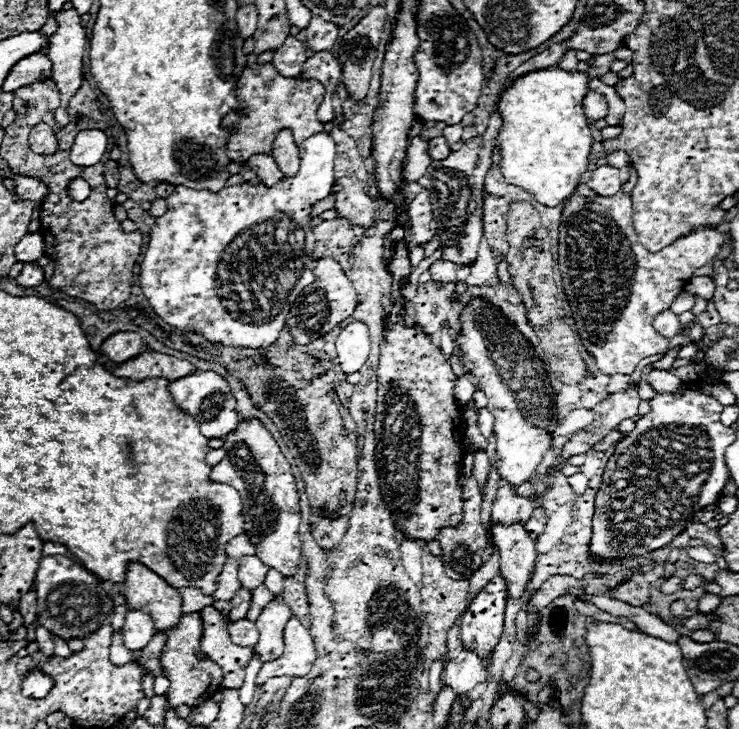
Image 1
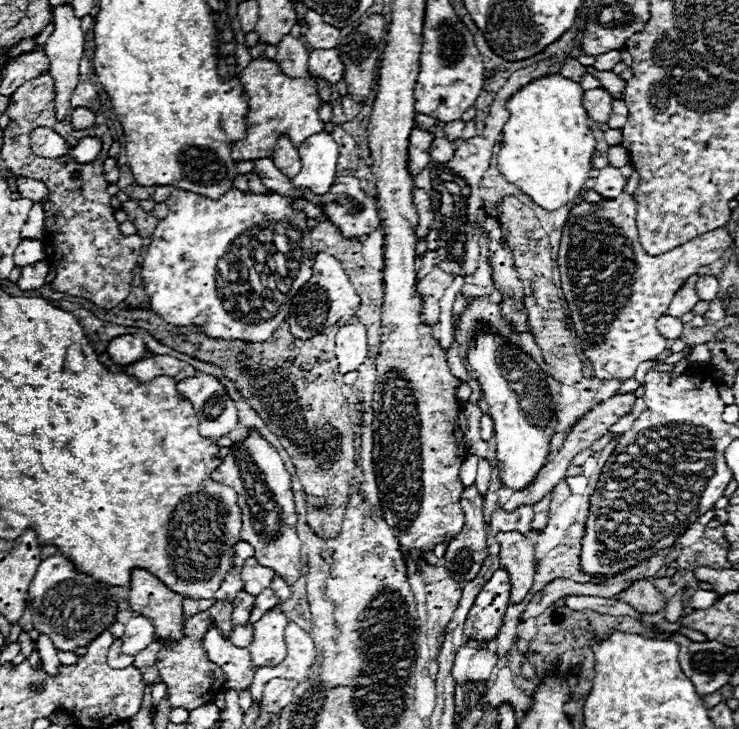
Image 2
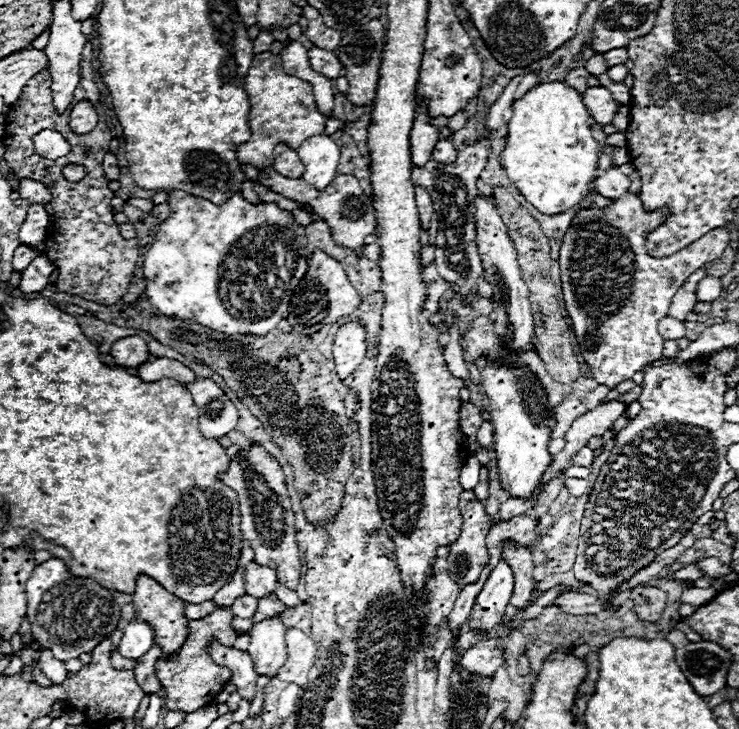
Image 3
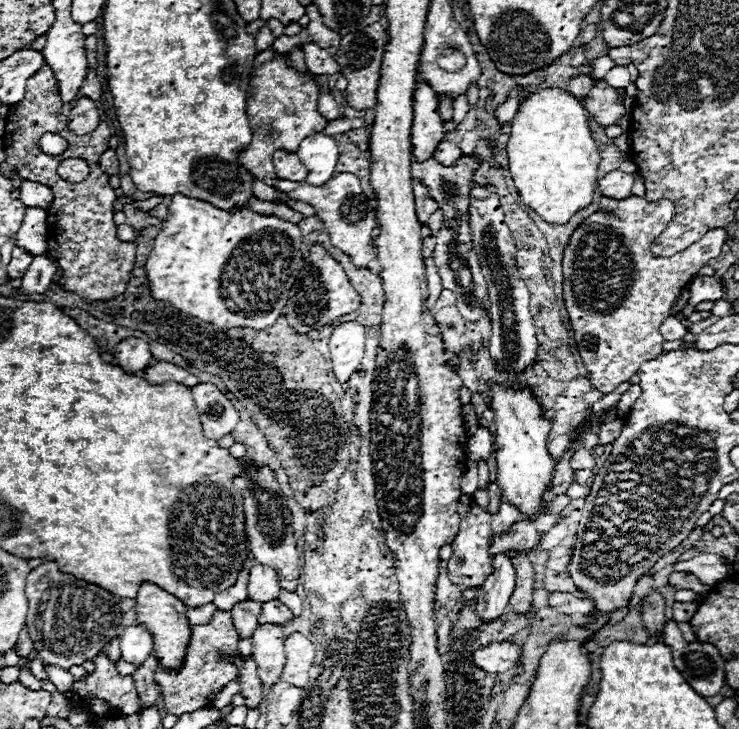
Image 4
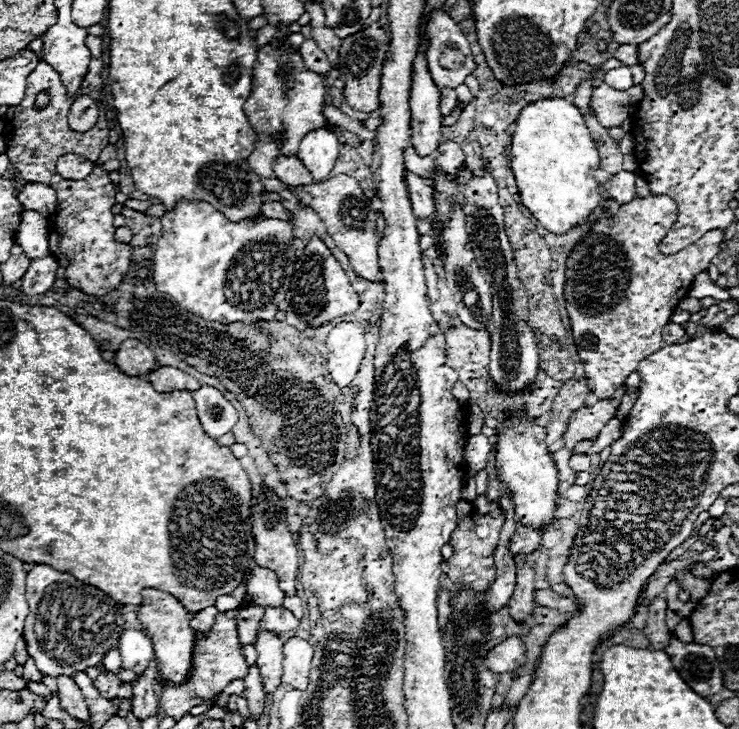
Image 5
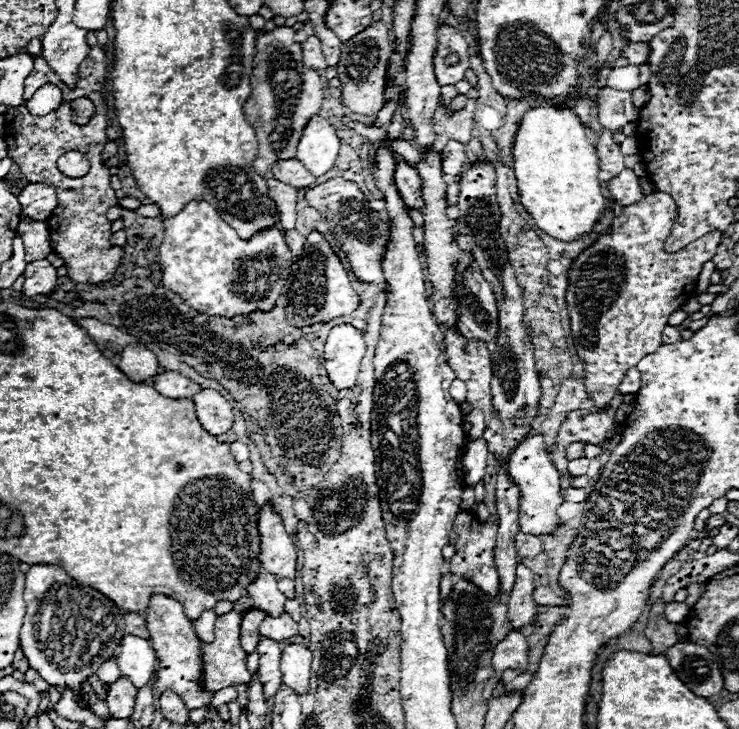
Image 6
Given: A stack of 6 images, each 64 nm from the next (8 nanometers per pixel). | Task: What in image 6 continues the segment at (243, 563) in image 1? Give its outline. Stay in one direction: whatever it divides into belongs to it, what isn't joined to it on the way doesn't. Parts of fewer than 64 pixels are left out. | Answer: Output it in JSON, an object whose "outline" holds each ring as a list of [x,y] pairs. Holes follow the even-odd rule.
{"outline":[[[260,572],[256,580],[248,586],[248,596],[254,600],[258,610],[264,610],[270,616],[280,616],[284,612],[286,596],[278,590],[278,578],[270,572]]]}

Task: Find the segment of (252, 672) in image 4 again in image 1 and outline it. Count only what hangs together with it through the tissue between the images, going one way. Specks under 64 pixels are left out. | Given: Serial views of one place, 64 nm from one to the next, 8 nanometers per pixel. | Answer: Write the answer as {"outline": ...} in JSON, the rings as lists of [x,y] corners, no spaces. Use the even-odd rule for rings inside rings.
{"outline":[[[206,606],[200,610],[200,616],[204,620],[204,634],[202,634],[202,650],[208,654],[212,662],[216,662],[222,672],[222,688],[240,688],[246,676],[246,666],[252,658],[252,648],[236,646],[230,640],[226,616],[216,610],[214,606]]]}

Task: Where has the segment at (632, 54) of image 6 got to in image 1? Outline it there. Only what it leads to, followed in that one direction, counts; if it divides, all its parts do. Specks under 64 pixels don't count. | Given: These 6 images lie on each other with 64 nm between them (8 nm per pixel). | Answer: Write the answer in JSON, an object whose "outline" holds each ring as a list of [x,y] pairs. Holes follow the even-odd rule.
{"outline":[[[600,54],[600,56],[596,56],[596,62],[588,68],[588,74],[596,76],[596,78],[604,76],[610,70],[610,62],[612,60],[614,60],[614,54]]]}

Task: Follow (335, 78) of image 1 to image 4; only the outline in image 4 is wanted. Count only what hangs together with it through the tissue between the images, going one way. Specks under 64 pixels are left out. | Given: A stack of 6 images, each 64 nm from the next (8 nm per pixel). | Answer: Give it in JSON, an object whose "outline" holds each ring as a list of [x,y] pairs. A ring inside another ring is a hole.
{"outline":[[[306,44],[304,46],[304,54],[306,54],[306,66],[312,74],[324,74],[324,76],[332,76],[336,72],[340,72],[338,62],[326,54],[326,50],[318,48],[316,44]]]}

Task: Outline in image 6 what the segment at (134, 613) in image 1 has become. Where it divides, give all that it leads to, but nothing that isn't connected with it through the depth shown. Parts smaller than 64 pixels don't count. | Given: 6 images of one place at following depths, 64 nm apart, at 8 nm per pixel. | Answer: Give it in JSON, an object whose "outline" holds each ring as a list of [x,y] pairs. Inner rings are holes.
{"outline":[[[126,634],[120,642],[118,666],[122,676],[128,676],[136,688],[142,688],[144,684],[148,684],[150,674],[158,666],[150,640],[134,634]]]}

